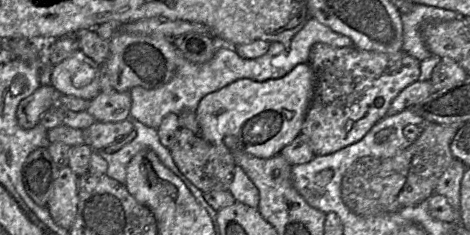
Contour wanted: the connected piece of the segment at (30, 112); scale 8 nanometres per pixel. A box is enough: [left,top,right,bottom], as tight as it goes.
[16,85,60,129]

